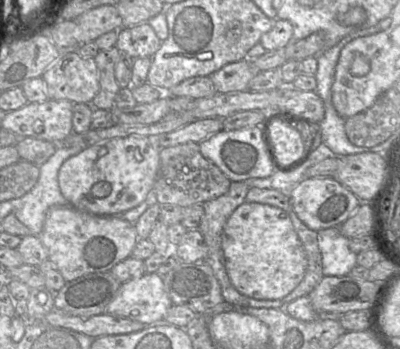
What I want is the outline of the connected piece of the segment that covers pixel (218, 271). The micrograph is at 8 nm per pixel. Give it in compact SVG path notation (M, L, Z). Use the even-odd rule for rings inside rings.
M243 181L231 182L228 191L216 198L204 202L204 214L199 225L199 231L202 233L205 243L208 247L208 253L205 262L212 268L214 276L216 277L220 287L224 302L232 305L233 307L251 307L249 305L250 298L241 294L232 285L229 276L226 272L225 260L222 250L222 231L227 219L233 213L233 211L242 203L245 202L246 194L249 187Z

